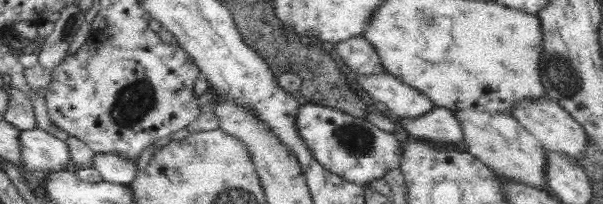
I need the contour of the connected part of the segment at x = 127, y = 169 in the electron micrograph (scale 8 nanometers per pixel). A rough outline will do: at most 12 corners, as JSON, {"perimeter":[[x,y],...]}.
{"perimeter":[[95,153],[92,166],[103,180],[129,185],[139,172],[136,160]]}

